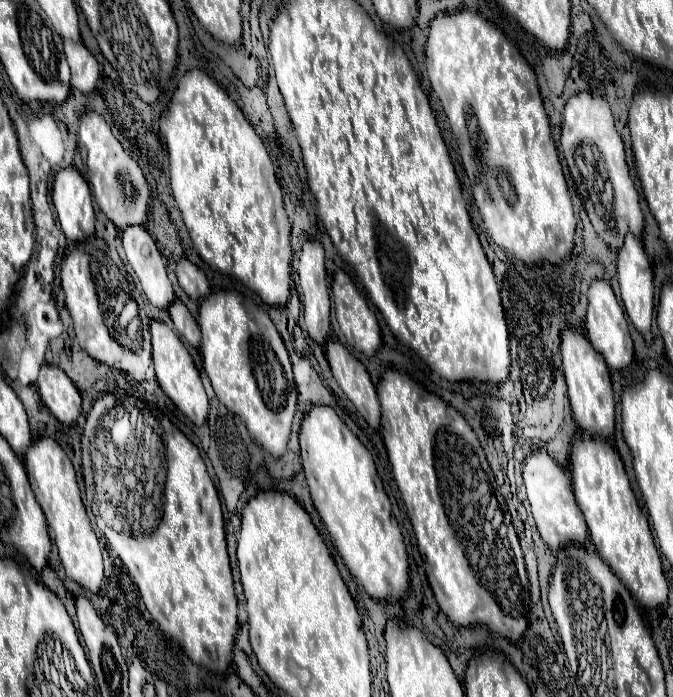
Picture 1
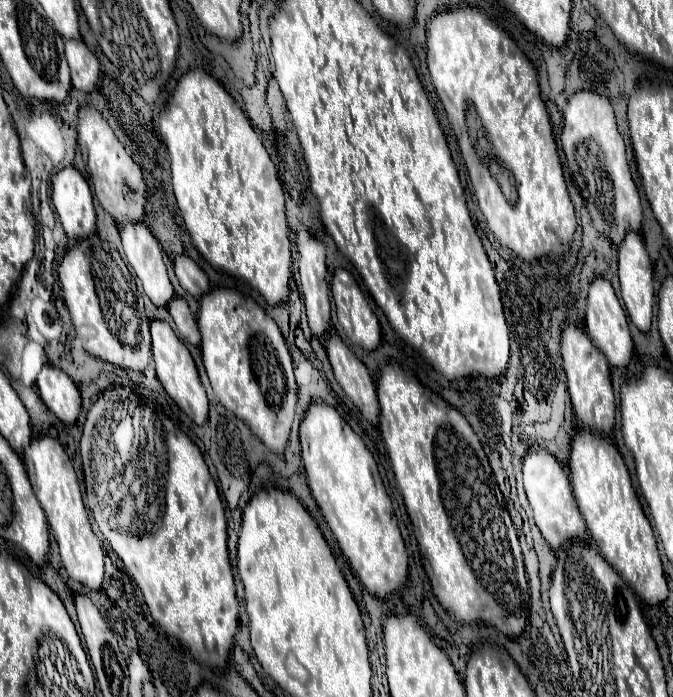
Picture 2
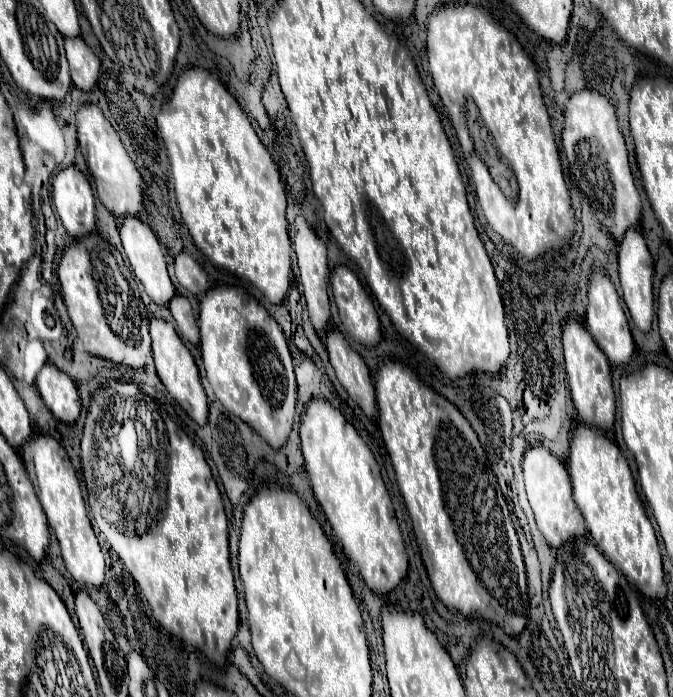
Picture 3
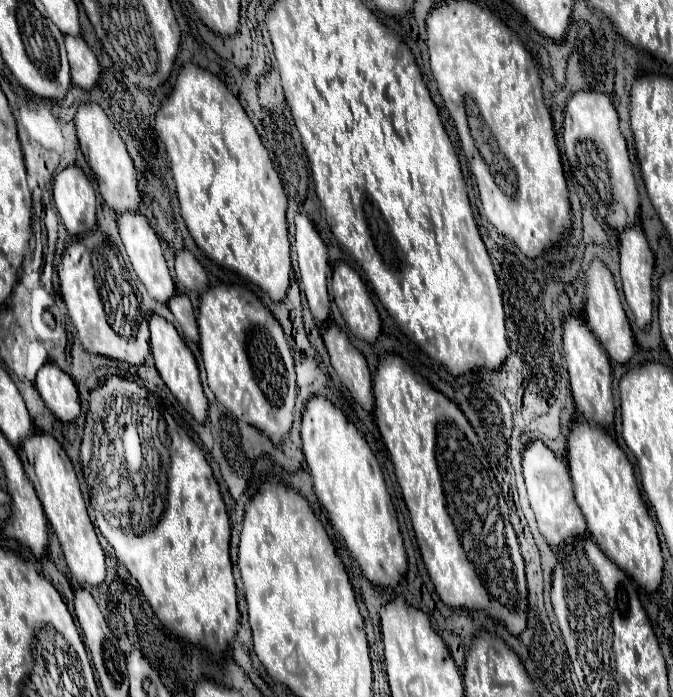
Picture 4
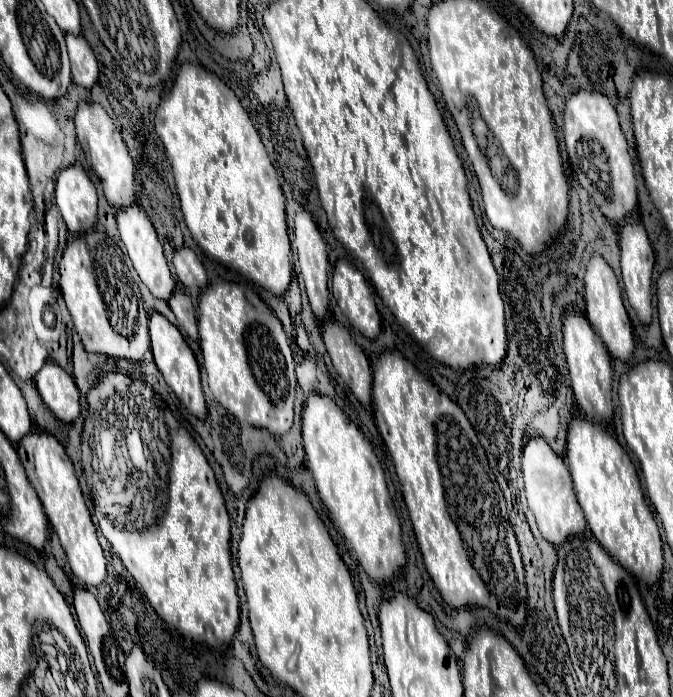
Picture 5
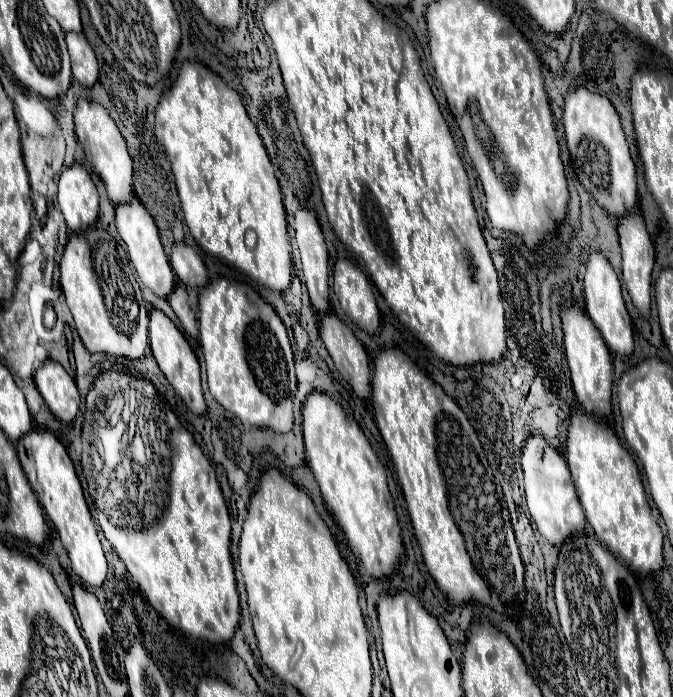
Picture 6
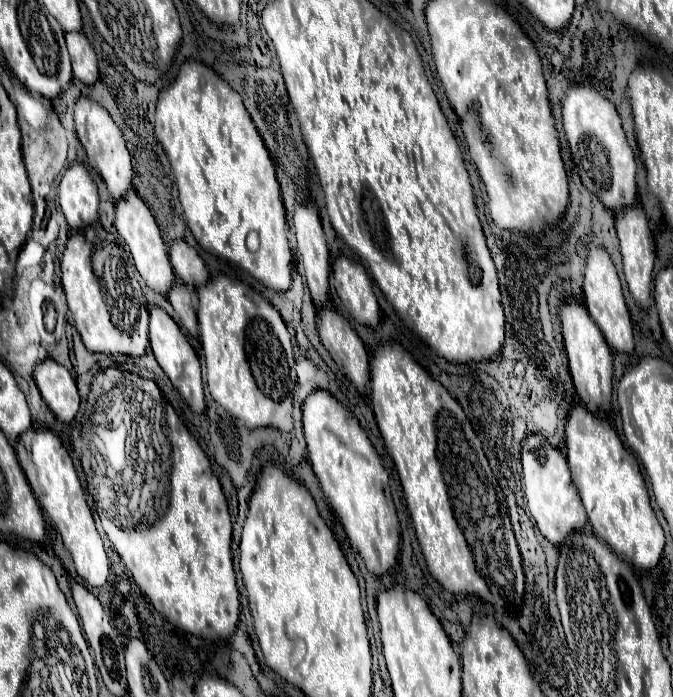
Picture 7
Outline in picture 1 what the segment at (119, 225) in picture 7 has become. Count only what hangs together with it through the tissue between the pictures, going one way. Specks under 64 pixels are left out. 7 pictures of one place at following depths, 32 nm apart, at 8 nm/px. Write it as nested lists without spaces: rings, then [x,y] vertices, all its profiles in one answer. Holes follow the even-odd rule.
[[[128,226],[122,232],[122,244],[148,302],[156,308],[168,308],[174,302],[174,290],[164,258],[152,236],[142,226]]]

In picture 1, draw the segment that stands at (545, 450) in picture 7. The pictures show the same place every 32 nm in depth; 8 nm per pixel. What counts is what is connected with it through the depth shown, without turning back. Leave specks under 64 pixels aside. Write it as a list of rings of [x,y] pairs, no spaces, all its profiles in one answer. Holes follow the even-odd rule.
[[[538,452],[532,454],[524,462],[524,486],[528,492],[528,502],[532,506],[532,516],[536,520],[536,528],[542,536],[542,540],[548,544],[550,550],[558,550],[560,544],[572,542],[573,544],[585,544],[589,540],[589,533],[584,516],[574,500],[572,484],[566,476],[566,472],[546,454]]]

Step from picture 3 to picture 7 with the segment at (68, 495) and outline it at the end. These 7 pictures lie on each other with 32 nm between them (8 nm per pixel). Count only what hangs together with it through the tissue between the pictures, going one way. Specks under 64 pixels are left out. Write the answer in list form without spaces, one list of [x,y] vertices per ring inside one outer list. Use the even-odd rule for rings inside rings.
[[[32,428],[20,436],[16,444],[16,454],[34,496],[62,536],[62,542],[74,560],[76,574],[90,586],[102,586],[108,578],[108,558],[68,450],[52,430]]]

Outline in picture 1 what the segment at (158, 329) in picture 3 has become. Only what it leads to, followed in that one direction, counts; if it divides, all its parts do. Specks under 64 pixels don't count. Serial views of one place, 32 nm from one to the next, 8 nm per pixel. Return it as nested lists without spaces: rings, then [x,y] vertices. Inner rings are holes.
[[[150,322],[150,334],[152,334],[152,360],[154,360],[156,380],[158,380],[160,388],[176,404],[176,408],[180,412],[184,412],[196,426],[202,426],[208,418],[210,404],[208,404],[206,390],[202,386],[202,380],[198,376],[198,370],[192,362],[190,352],[180,342],[180,338],[172,332],[172,328],[166,326],[164,322]]]

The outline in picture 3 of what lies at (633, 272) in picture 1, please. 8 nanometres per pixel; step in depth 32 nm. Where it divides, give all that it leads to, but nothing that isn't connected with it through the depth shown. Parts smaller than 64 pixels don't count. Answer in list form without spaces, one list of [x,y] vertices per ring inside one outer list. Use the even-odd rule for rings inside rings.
[[[632,228],[624,234],[620,246],[618,246],[618,262],[620,262],[620,284],[622,284],[622,298],[630,310],[630,316],[634,320],[634,324],[642,330],[648,332],[650,330],[650,322],[652,322],[652,314],[654,314],[654,292],[652,292],[652,274],[654,274],[654,266],[652,266],[652,256],[646,248],[646,240],[640,234],[640,230]]]

